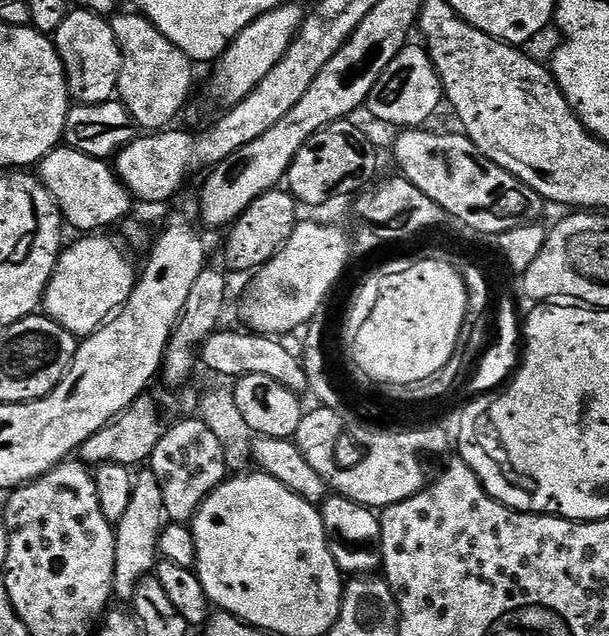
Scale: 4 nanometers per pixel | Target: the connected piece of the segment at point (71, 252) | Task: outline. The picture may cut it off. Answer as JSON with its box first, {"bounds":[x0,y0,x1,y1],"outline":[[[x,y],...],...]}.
{"bounds":[42,235,137,339],"outline":[[[83,235],[59,254],[43,296],[42,312],[77,339],[96,333],[126,305],[135,289],[137,265],[130,261],[107,235]]]}

